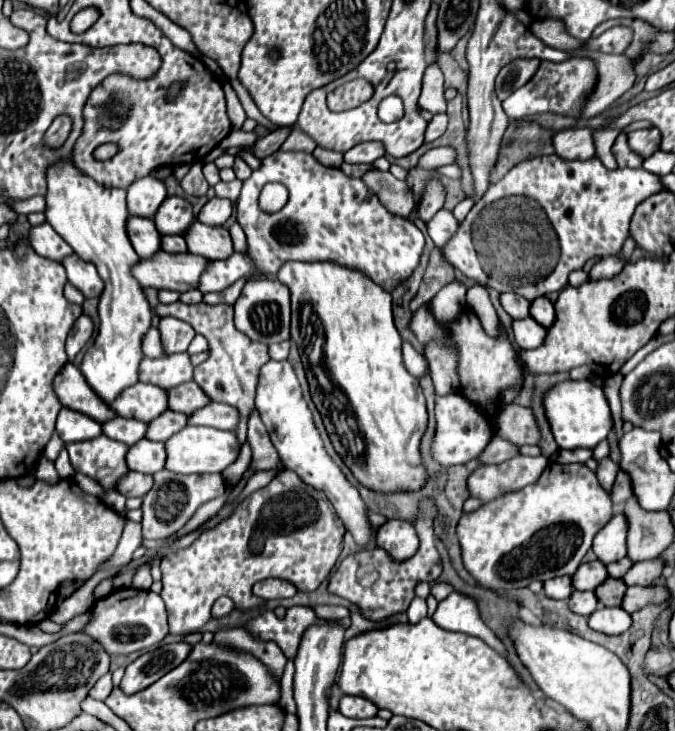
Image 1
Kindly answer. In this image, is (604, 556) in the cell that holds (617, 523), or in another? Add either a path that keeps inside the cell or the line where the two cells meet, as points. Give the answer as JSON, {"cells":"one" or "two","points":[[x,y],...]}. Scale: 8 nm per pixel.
{"cells":"one","points":[[611,540]]}

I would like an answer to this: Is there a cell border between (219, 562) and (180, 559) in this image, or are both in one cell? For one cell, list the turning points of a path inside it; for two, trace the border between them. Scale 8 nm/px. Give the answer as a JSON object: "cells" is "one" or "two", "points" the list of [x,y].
{"cells":"one","points":[[199,561]]}

